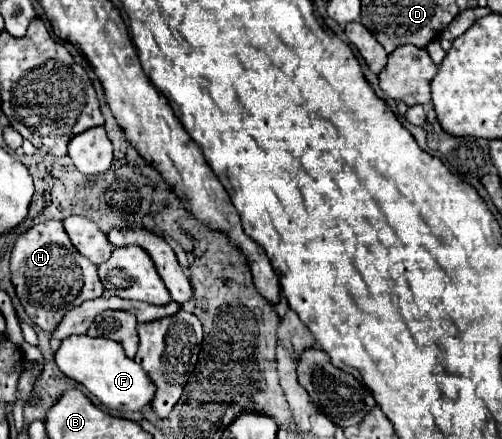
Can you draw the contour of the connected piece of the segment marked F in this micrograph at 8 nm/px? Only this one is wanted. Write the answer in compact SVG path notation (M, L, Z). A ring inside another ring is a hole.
M87 334L69 336L63 340L61 348L55 354L57 366L61 372L81 386L85 386L93 396L101 400L103 406L123 412L135 412L151 404L155 396L155 384L149 380L147 372L131 358L125 356L121 344L107 338L91 338Z

